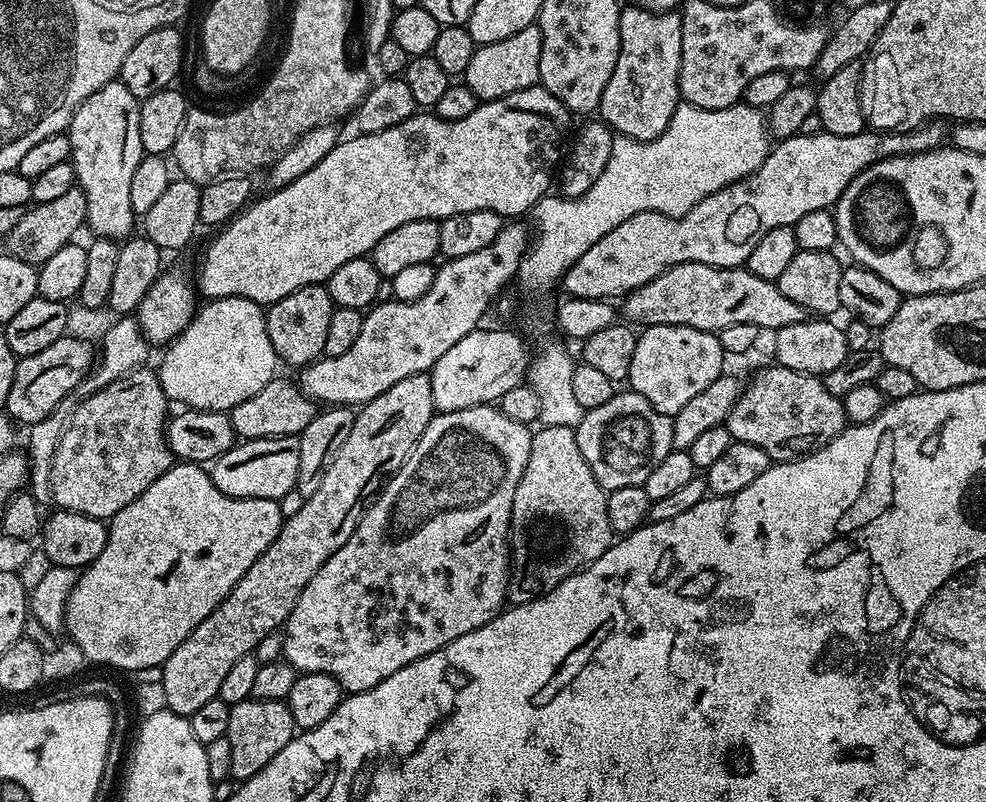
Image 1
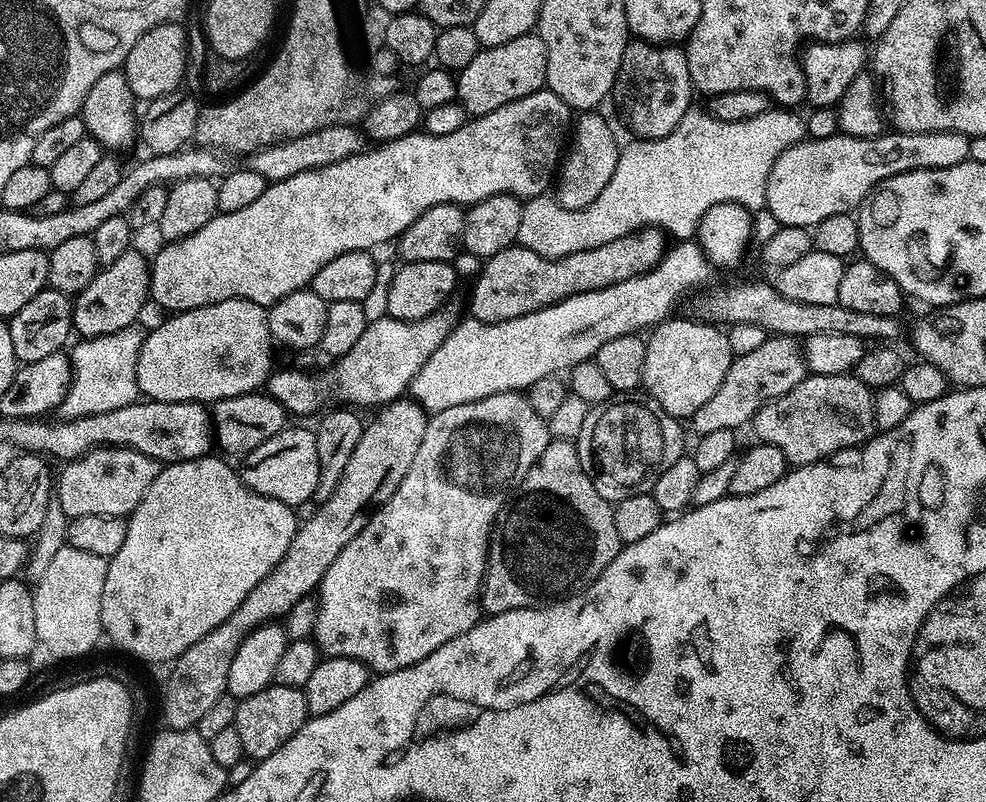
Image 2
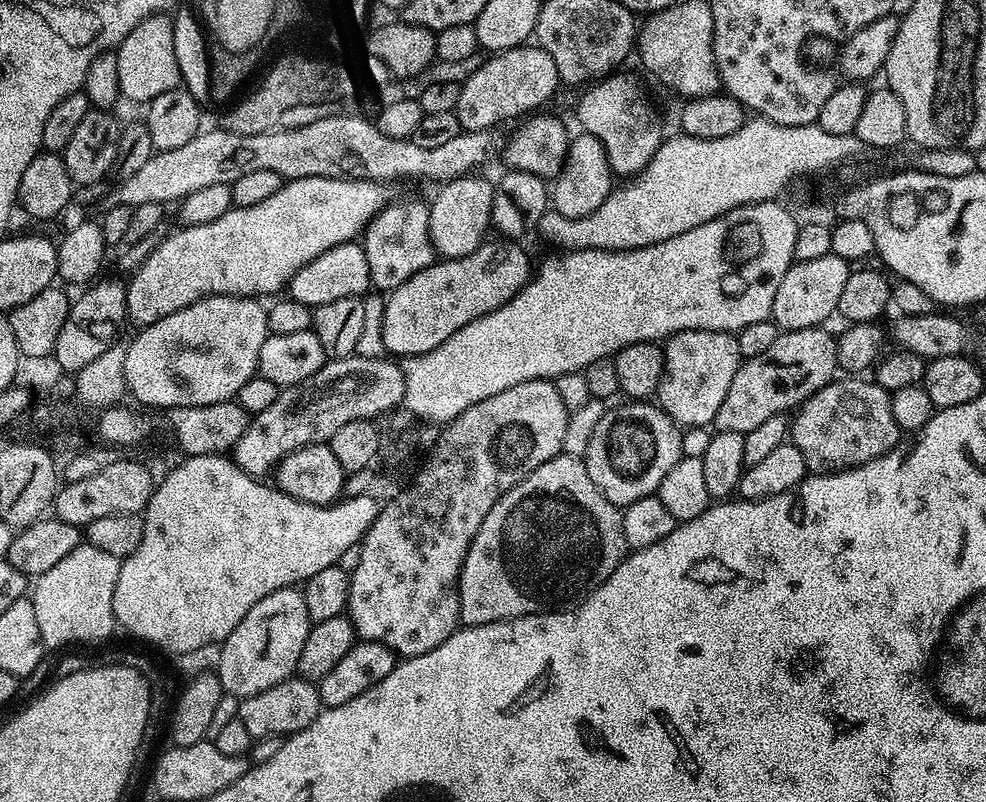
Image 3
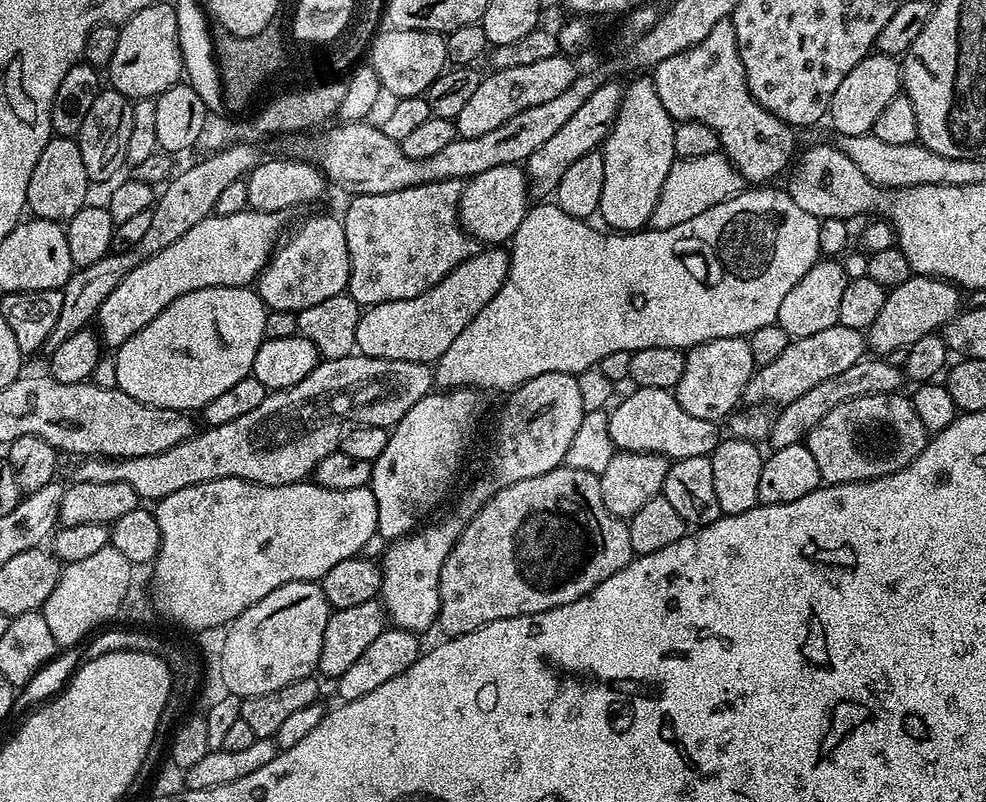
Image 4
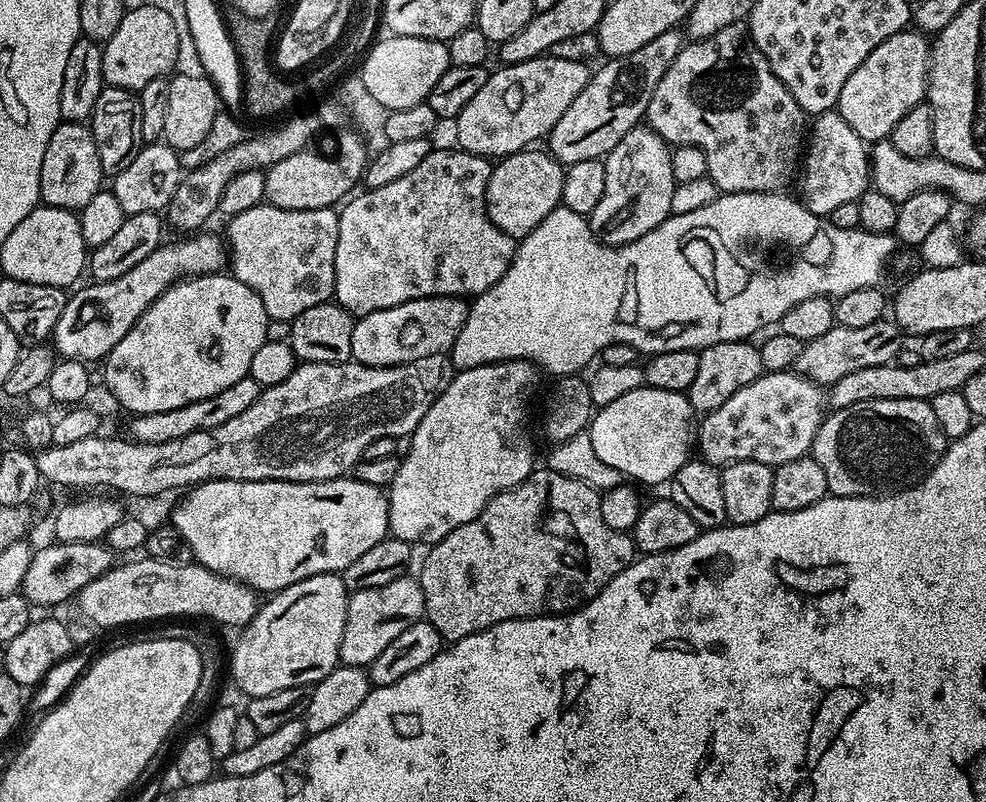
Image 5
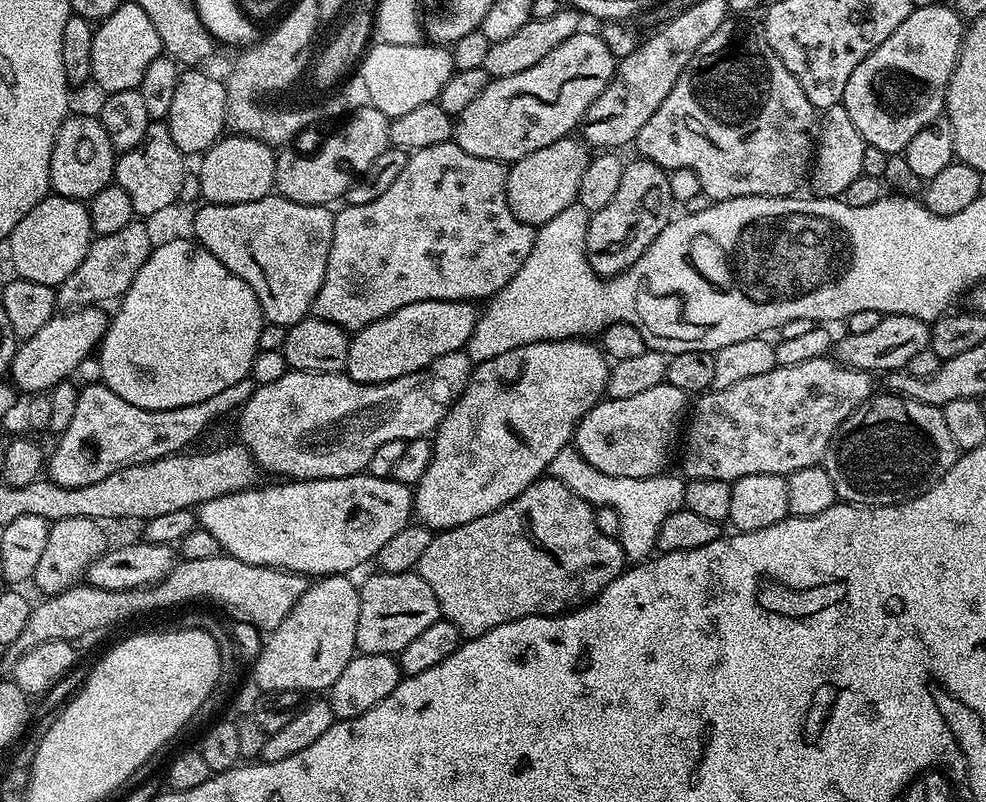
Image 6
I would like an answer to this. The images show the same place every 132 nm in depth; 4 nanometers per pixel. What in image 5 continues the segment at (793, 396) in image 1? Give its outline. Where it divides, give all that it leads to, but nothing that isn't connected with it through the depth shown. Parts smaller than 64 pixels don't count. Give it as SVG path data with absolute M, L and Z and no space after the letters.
M882 398L829 411L820 423L810 455L818 462L818 466L822 466L831 495L886 496L893 492L903 492L920 483L944 457L949 443L948 436L942 434L942 426L938 426L938 418L934 418L929 401Z

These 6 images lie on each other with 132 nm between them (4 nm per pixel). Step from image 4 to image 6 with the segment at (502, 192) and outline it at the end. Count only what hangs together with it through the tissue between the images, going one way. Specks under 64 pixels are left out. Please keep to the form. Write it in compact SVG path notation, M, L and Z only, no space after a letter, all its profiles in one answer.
M569 134L558 142L550 142L550 146L542 146L542 150L534 150L534 154L526 154L526 158L511 161L506 178L506 198L514 218L539 226L550 222L550 218L566 210L566 206L577 203L578 186L582 174L586 174L589 159L588 145L583 139Z

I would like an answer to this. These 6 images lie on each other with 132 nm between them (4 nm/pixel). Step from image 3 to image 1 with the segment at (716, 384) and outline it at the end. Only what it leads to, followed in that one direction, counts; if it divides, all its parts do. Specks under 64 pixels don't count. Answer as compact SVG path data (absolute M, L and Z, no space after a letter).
M650 324L637 335L634 359L630 361L630 374L626 384L631 391L642 394L642 398L646 398L646 402L650 402L654 410L673 417L678 414L678 410L682 410L682 406L686 406L686 402L690 402L690 398L702 394L706 386L713 384L721 376L725 371L724 360L726 361L726 353L720 344L719 335L715 332L694 330L690 326L654 326Z

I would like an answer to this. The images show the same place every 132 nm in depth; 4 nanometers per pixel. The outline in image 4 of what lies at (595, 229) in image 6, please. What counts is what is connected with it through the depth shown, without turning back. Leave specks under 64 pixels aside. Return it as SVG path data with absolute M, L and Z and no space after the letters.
M637 77L638 80L628 88L625 87L621 95L619 110L616 112L615 122L602 145L605 181L602 186L598 214L607 223L605 225L616 232L641 231L651 221L654 206L658 202L658 195L661 194L662 184L677 159L674 150L676 122L662 105L662 100L658 98L651 77L642 77Z

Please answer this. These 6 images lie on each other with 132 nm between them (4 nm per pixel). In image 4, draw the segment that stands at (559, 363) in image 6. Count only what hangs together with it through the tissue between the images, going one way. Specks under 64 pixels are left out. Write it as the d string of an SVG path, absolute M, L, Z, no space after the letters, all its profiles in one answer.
M475 388L433 390L414 402L403 418L392 425L386 450L372 461L370 487L378 506L379 539L391 542L415 532L421 527L423 516L443 502L460 472L464 451L484 412L484 400L480 396L483 395Z

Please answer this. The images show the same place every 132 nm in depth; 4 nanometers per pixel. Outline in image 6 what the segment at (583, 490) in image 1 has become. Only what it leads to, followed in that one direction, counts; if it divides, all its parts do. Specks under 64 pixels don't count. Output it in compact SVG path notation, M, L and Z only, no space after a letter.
M541 478L530 486L526 486L526 490L522 490L522 494L518 494L518 498L506 502L498 510L494 510L482 518L474 518L474 522L466 522L462 526L437 531L433 535L430 546L426 546L422 558L416 563L415 571L420 573L420 577L426 582L426 586L430 586L430 590L434 590L434 598L438 598L441 617L449 620L454 626L458 626L461 637L471 638L486 634L490 630L494 630L494 626L502 626L506 622L514 622L518 618L558 616L573 611L587 604L603 588L610 586L610 582L614 582L614 578L618 578L625 567L626 557L619 539L615 536L604 536L598 530L596 508L587 504L582 498L578 498L578 494L574 494L574 490L570 490L570 486L551 478Z

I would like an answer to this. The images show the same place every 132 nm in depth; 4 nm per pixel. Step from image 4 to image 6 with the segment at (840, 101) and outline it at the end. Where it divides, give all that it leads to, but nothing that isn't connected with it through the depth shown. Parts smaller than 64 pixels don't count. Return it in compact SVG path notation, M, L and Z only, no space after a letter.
M919 5L913 7L906 22L882 46L858 62L854 74L850 74L850 82L846 82L842 103L869 149L877 148L883 154L903 153L918 130L941 119L965 31L965 21L955 7Z

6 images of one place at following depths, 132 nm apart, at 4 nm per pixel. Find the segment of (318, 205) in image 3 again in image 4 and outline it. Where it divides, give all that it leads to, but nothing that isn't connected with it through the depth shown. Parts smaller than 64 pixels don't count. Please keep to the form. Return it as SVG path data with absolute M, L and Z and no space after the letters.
M245 210L225 216L213 214L198 222L198 226L186 230L178 242L170 242L166 250L158 250L158 254L134 266L134 270L130 270L130 274L118 282L118 287L110 293L106 302L102 302L100 311L96 313L95 323L100 324L99 339L107 347L109 344L109 349L115 350L134 338L142 326L158 318L158 314L162 314L162 310L166 310L166 306L170 306L170 302L182 294L207 288L242 288L251 285L278 247L281 239L280 220L282 216L279 212Z

